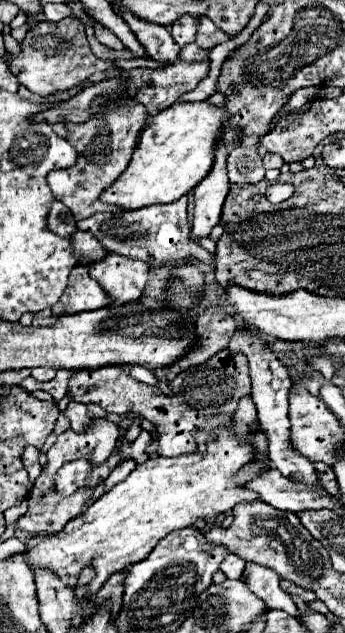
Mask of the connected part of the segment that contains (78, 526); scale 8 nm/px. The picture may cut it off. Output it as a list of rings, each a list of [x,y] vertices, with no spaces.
[[[228,425],[226,429],[220,431],[220,435],[210,435],[204,431],[196,433],[196,445],[198,449],[194,453],[188,455],[180,455],[180,457],[150,457],[146,463],[138,465],[122,483],[118,483],[116,487],[112,487],[110,491],[106,491],[98,501],[94,501],[82,515],[70,519],[62,531],[58,533],[50,533],[50,535],[34,535],[26,541],[26,551],[22,553],[24,561],[28,563],[30,569],[42,567],[52,571],[60,581],[64,581],[64,585],[74,587],[78,583],[80,571],[84,567],[94,569],[94,579],[86,585],[86,595],[94,595],[98,591],[100,585],[104,585],[104,581],[112,575],[122,571],[128,563],[134,561],[142,561],[148,557],[148,553],[152,551],[152,547],[156,547],[156,543],[168,535],[170,531],[178,531],[182,527],[190,527],[194,525],[196,519],[206,519],[206,521],[214,521],[214,517],[218,513],[228,513],[232,511],[232,507],[236,503],[242,501],[252,501],[258,499],[256,493],[248,491],[244,485],[236,485],[232,481],[232,475],[246,465],[248,461],[252,461],[252,447],[250,447],[250,439],[246,445],[236,443],[234,439],[234,427]]]

